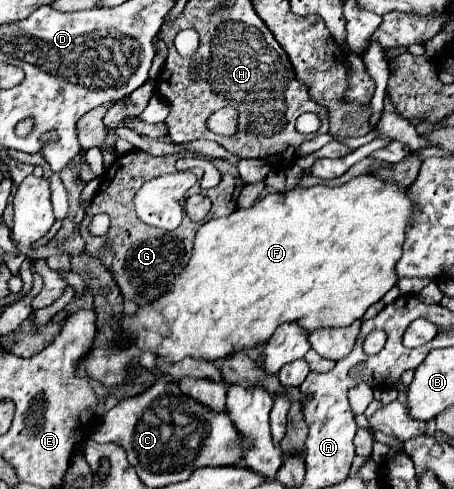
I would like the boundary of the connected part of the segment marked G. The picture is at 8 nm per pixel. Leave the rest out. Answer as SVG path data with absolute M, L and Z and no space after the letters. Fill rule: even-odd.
M131 151L131 153L117 157L115 163L103 173L101 187L93 197L93 207L81 225L81 235L87 243L85 253L99 259L101 265L113 275L123 299L135 301L137 305L147 305L147 303L151 303L151 297L161 297L169 291L169 281L173 283L177 279L179 271L183 271L187 267L191 253L193 253L195 233L201 227L201 223L195 223L189 219L189 215L185 215L179 229L165 231L159 227L145 225L135 215L133 197L139 191L139 187L145 181L149 181L153 175L175 171L175 161L177 161L177 155L153 157L145 151ZM95 213L107 213L111 219L111 227L109 227L107 235L103 235L103 237L95 237L89 231L89 223ZM105 241L113 243L113 249L107 253L103 251Z

